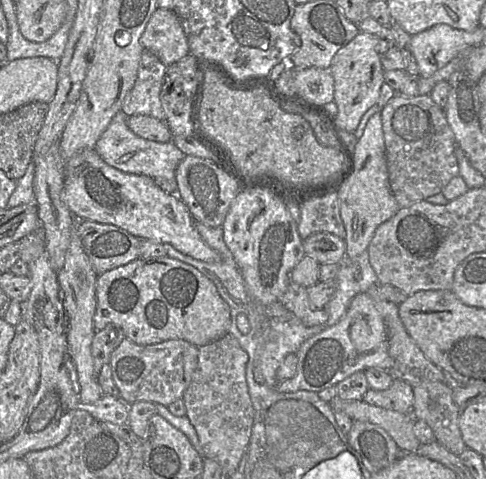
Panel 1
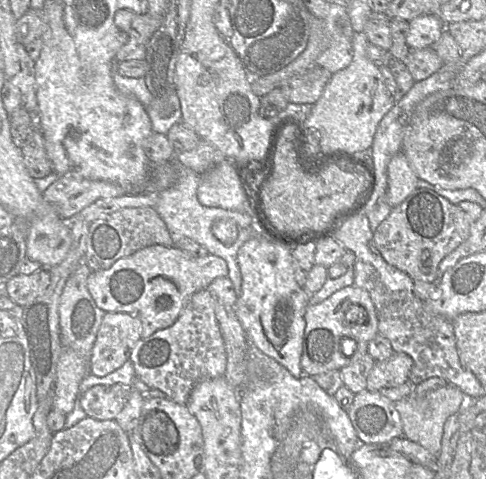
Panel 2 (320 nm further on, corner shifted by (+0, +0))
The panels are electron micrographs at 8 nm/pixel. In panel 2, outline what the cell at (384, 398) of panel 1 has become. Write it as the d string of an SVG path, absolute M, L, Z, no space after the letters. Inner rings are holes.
M394 353L387 360L375 362L367 378L366 390L380 392L406 383L412 366L412 358L405 353Z

